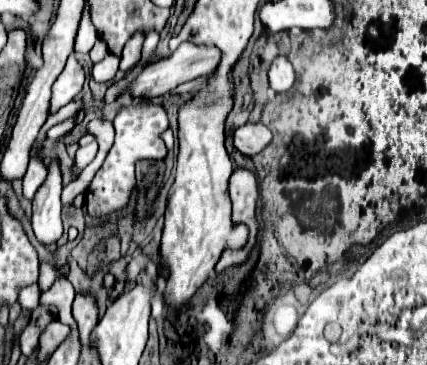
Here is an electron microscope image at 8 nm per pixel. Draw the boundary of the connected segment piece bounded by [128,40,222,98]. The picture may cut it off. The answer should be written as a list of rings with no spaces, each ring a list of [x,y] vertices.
[[[182,42],[178,46],[178,50],[170,56],[170,58],[164,58],[164,60],[156,60],[154,64],[148,64],[142,74],[130,84],[128,92],[134,96],[134,98],[154,98],[154,96],[162,96],[170,90],[174,90],[176,86],[188,82],[188,80],[194,80],[198,76],[206,76],[206,74],[212,74],[218,64],[220,64],[220,58],[222,58],[222,52],[212,46],[212,44],[192,44],[192,42]]]

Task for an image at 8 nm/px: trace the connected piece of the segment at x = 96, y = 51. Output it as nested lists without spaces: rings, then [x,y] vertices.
[[[98,39],[93,48],[90,50],[89,55],[93,63],[97,63],[102,60],[108,53],[107,44],[102,40]]]

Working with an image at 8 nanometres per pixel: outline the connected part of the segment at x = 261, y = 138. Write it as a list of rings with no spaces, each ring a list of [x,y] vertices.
[[[246,124],[234,130],[234,146],[244,156],[260,154],[272,142],[272,132],[264,124]]]

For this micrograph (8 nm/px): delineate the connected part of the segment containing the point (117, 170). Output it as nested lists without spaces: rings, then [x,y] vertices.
[[[132,100],[128,106],[122,106],[118,110],[114,118],[114,128],[116,128],[116,142],[86,192],[84,206],[92,218],[104,218],[110,214],[118,214],[128,206],[132,194],[136,192],[136,174],[134,174],[136,160],[140,158],[164,160],[168,154],[164,140],[162,140],[162,132],[170,128],[170,122],[168,122],[168,114],[164,106],[160,104],[154,104],[150,100]]]

